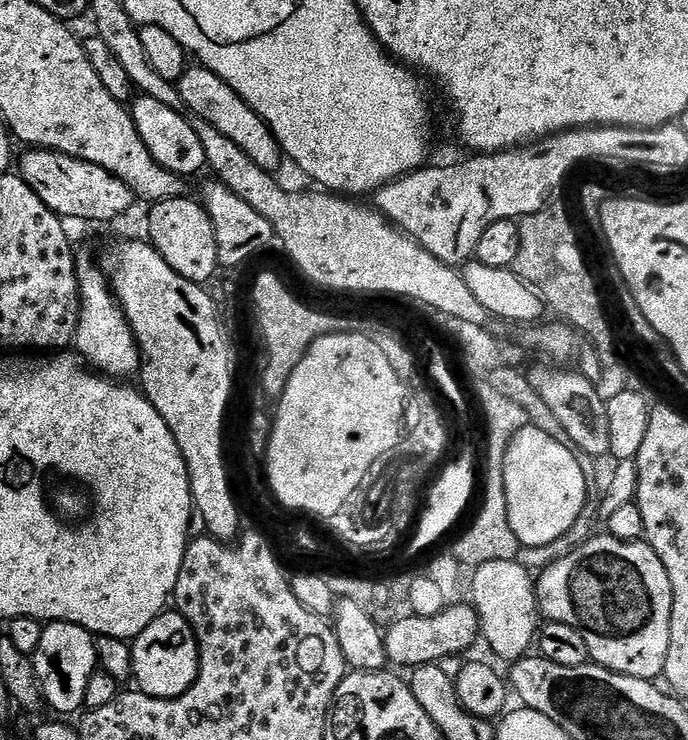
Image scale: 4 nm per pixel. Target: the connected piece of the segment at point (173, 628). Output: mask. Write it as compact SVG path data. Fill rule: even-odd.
M175 610L161 612L142 634L131 641L132 677L135 687L147 696L172 700L186 694L190 686L200 677L200 644L196 640L190 622Z

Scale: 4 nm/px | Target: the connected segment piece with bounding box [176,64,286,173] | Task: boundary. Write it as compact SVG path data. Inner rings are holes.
M194 64L185 68L184 73L176 82L178 92L181 94L185 109L191 115L202 118L213 124L234 146L238 146L252 159L263 172L275 173L280 163L285 163L286 157L278 138L268 129L268 123L262 119L254 109L249 106L218 74L214 74L204 65Z

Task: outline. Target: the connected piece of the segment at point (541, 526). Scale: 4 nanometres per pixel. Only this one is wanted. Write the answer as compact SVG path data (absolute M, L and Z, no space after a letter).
M531 426L518 430L509 442L505 460L506 510L509 512L512 531L521 545L542 547L552 544L567 534L578 522L590 495L588 480L584 477L584 468L579 459L581 460L581 457L564 440L555 440L550 434Z

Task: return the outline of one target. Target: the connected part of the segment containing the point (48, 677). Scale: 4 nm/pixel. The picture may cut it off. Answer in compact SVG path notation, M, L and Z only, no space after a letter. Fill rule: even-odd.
M57 620L44 624L42 642L38 642L38 650L31 657L38 682L42 686L45 705L61 712L64 715L61 717L68 718L71 712L79 713L84 708L86 685L98 670L96 639L92 633L77 624Z

